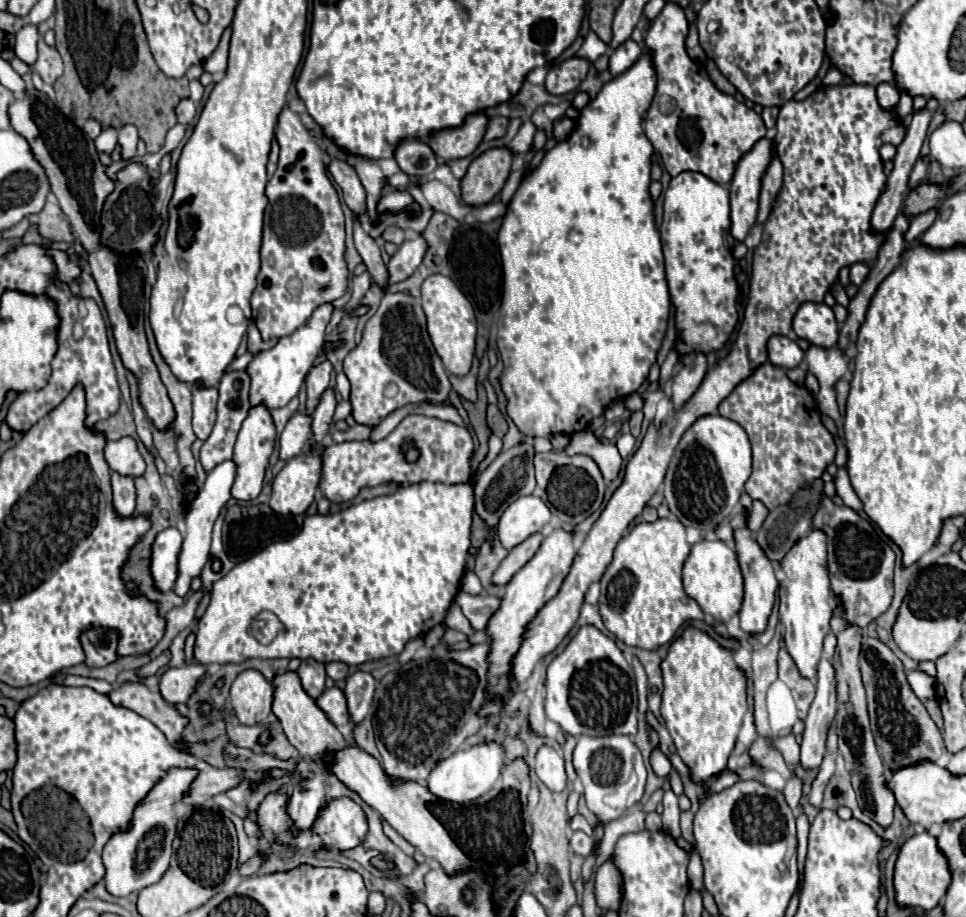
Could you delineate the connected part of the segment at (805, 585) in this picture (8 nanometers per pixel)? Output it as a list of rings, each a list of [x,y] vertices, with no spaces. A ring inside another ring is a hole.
[[[812,529],[806,537],[800,537],[792,549],[780,561],[784,571],[784,579],[780,581],[780,617],[786,627],[784,645],[792,659],[796,661],[800,673],[804,677],[816,675],[816,665],[822,653],[822,641],[828,635],[830,617],[832,617],[832,587],[828,581],[828,565],[826,565],[826,533],[820,529]]]

